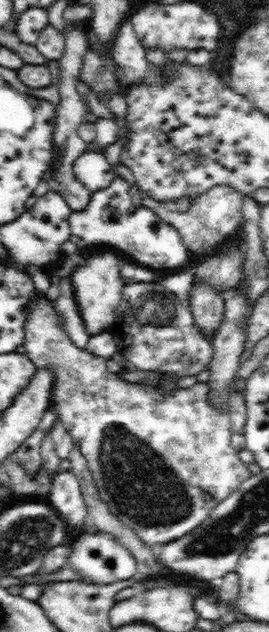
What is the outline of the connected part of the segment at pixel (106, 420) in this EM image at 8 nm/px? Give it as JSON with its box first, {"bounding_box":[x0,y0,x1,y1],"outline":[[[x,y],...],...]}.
{"bounding_box":[23,290,251,544],"outline":[[[36,290],[27,304],[23,346],[38,370],[47,368],[54,373],[52,402],[59,412],[59,420],[86,457],[100,498],[120,522],[148,544],[166,544],[186,536],[208,518],[219,502],[251,477],[250,468],[230,445],[229,413],[211,406],[208,382],[196,382],[191,387],[177,388],[165,394],[157,387],[146,388],[140,383],[121,379],[118,373],[108,371],[105,357],[94,356],[72,343],[60,325],[60,319],[55,303],[46,297],[46,293]]]}

